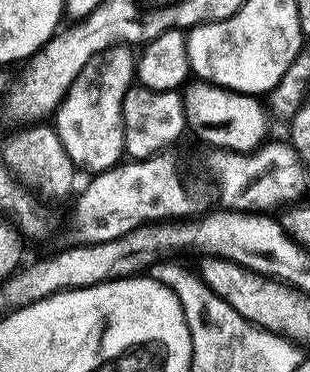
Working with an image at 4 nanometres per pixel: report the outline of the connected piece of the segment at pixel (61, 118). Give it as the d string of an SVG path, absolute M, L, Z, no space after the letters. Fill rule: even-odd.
M96 52L80 76L72 80L72 88L62 98L52 125L64 144L64 152L74 161L79 171L99 172L117 167L124 158L124 96L130 91L136 78L136 58L130 52L123 52L118 58L106 58Z

